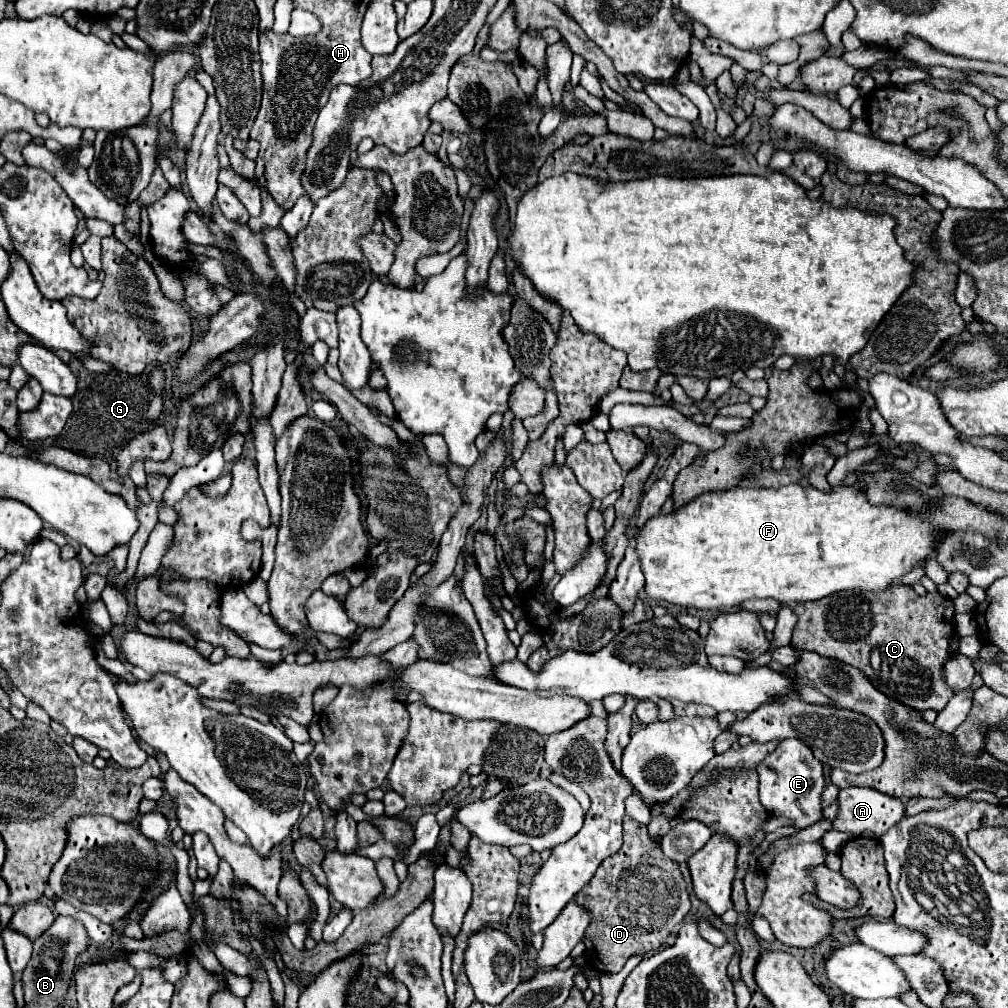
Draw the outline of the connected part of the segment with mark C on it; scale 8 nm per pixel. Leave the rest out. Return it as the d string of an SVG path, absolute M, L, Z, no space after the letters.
M896 582L890 590L848 590L846 594L832 594L830 598L822 598L818 602L798 602L794 604L794 612L798 614L798 626L792 636L792 646L800 650L814 650L822 656L830 656L860 668L870 682L890 698L912 706L916 710L942 710L952 698L952 690L946 686L942 678L942 664L950 656L948 640L954 632L954 604L950 598L936 594L918 596L912 586Z

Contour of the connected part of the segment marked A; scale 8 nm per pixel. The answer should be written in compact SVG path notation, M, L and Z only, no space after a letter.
M852 786L852 788L840 790L838 794L838 816L832 820L832 828L838 832L850 832L854 836L872 832L880 838L882 834L886 834L886 830L890 830L890 826L896 826L902 820L902 816L906 816L902 800L880 794L878 790Z

